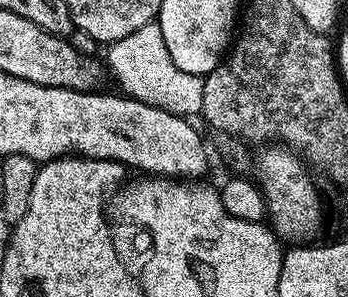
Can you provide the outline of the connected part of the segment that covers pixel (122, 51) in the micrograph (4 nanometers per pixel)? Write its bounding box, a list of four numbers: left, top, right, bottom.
[105,24,203,118]

